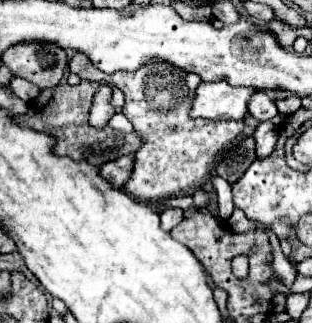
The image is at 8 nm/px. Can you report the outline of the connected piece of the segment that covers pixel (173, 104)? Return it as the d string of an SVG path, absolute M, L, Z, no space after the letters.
M76 52L68 68L82 80L110 82L112 86L120 88L126 100L122 114L132 122L134 128L152 128L152 134L146 136L146 144L136 150L135 179L130 179L124 186L127 194L148 204L160 204L170 196L182 194L186 188L194 188L198 184L202 186L204 180L208 180L206 176L210 174L214 156L244 128L242 120L210 122L204 118L190 118L188 112L194 100L194 88L202 80L200 76L174 68L172 64L158 62L136 72L114 72L108 76L98 70L84 52Z

